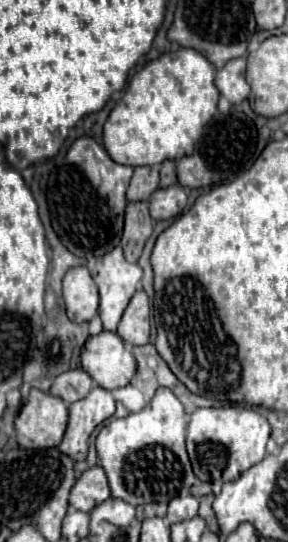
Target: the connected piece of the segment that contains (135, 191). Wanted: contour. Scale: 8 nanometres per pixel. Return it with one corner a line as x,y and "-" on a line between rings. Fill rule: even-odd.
158,165
154,167
136,167
130,187
128,187
128,201
148,201
150,195
158,189

